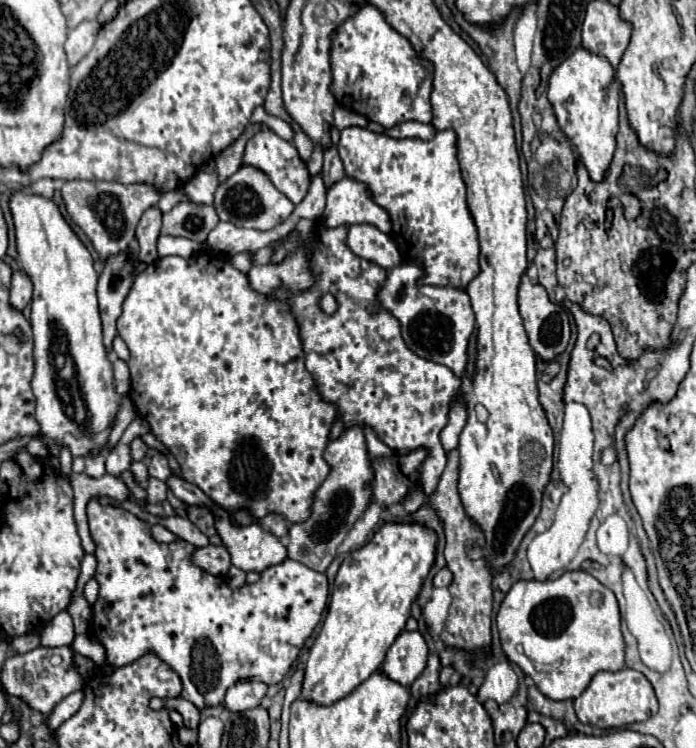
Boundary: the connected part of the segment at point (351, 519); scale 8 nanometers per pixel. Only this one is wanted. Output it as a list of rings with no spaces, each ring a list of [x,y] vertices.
[[[343,432],[325,448],[323,458],[329,464],[329,474],[313,496],[309,518],[289,526],[289,558],[309,566],[311,570],[329,568],[337,548],[371,504],[371,488],[367,488],[367,484],[371,484],[371,458],[367,448],[359,448],[359,432]]]

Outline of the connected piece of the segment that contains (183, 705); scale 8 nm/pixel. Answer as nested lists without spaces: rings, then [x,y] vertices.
[[[175,698],[175,700],[155,700],[153,702],[153,708],[159,710],[159,708],[175,708],[181,716],[183,716],[183,724],[185,728],[193,728],[197,730],[199,728],[199,710],[195,708],[195,704],[191,704],[189,700],[183,700],[183,698]]]

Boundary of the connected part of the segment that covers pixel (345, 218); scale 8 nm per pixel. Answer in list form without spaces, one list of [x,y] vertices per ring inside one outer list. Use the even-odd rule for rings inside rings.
[[[343,178],[327,190],[327,206],[323,212],[327,226],[369,223],[390,234],[392,224],[385,208],[375,204],[367,184],[355,178]]]

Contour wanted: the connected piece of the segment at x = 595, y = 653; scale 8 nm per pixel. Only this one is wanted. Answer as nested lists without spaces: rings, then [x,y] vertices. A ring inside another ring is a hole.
[[[583,570],[565,572],[557,580],[515,582],[501,602],[495,622],[501,636],[501,648],[507,658],[537,684],[543,696],[551,700],[573,700],[581,696],[581,692],[589,686],[593,674],[599,670],[617,672],[625,666],[625,644],[621,634],[617,598],[607,586]],[[547,620],[563,626],[563,630],[559,630],[561,634],[546,637],[533,627],[533,622]],[[519,646],[522,646],[524,654],[519,652]],[[531,661],[548,664],[549,667],[549,661],[553,661],[553,669],[547,674],[537,672]]]

